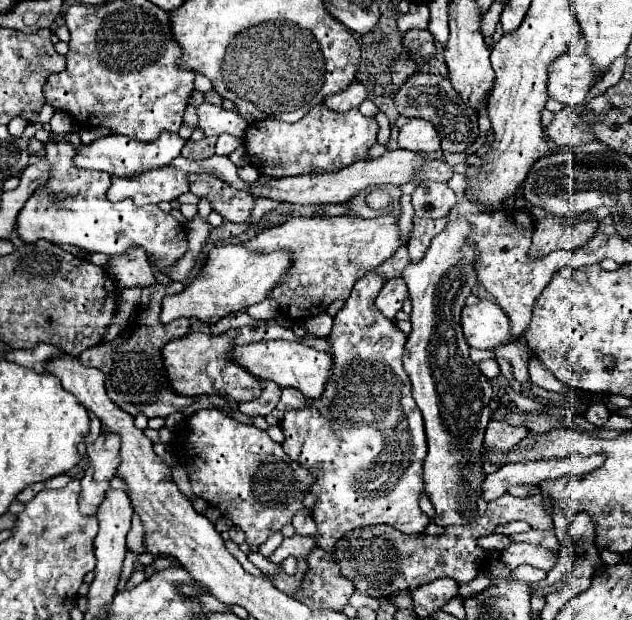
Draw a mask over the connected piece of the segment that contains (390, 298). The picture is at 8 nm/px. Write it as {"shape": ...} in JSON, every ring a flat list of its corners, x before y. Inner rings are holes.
{"shape":[[390,278,390,280,386,280,384,288,380,290,380,294,376,298,376,308,386,318,394,318,406,298,408,298,408,288,404,284,404,278]]}

